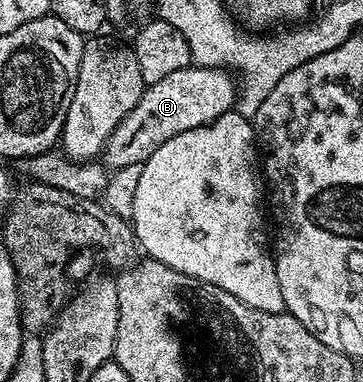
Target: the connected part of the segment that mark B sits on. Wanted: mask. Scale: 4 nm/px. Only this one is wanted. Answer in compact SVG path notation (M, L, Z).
M189 65L167 74L162 81L146 87L139 103L123 118L123 122L108 136L101 160L112 169L144 164L147 158L184 130L211 124L236 105L237 84L234 77L222 68Z

